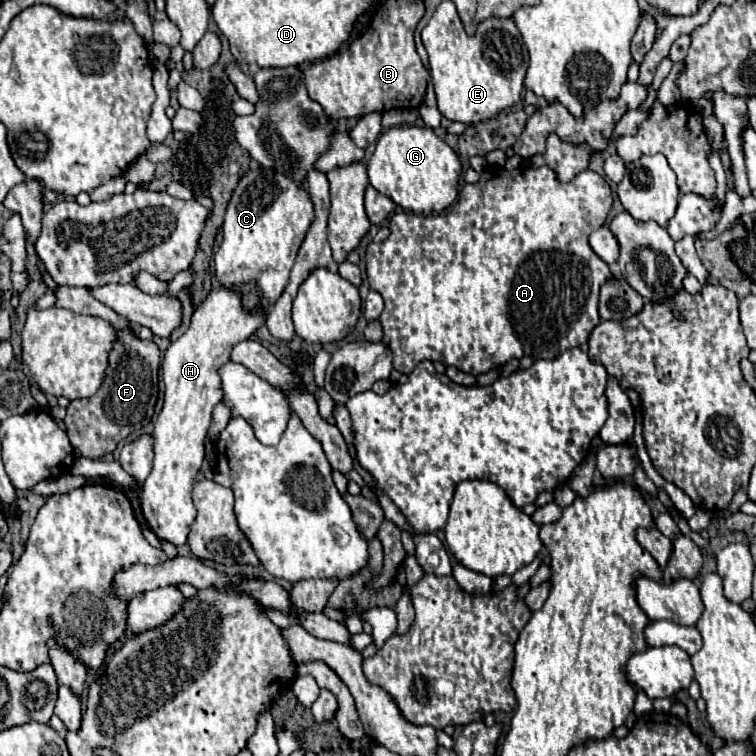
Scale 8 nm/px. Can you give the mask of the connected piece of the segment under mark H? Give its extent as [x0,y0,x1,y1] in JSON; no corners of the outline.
[142,288,264,546]

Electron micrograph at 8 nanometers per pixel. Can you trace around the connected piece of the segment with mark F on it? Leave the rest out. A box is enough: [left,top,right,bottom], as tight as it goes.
[54,286,160,458]

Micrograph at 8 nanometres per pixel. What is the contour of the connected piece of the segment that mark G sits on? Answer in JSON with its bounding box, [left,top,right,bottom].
[368,126,462,214]

